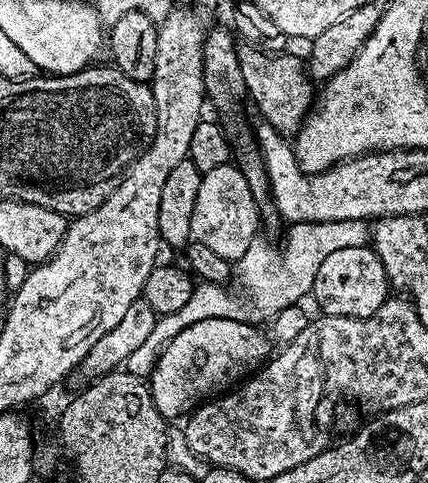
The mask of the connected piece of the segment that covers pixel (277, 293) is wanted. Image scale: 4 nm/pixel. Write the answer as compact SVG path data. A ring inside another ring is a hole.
M366 219L295 222L287 229L289 230L281 254L267 237L257 234L249 242L245 255L236 259L235 276L245 288L241 294L242 299L230 294L226 290L228 288L226 285L200 281L195 287L193 296L189 296L189 301L182 308L156 317L153 330L149 332L149 340L145 340L145 344L141 344L141 348L137 348L137 352L133 352L133 356L127 358L125 363L127 371L138 378L150 379L161 351L185 328L203 320L237 320L239 323L258 327L274 321L281 311L302 303L303 298L314 291L317 271L330 253L339 252L344 248L366 246L373 238L372 227Z

